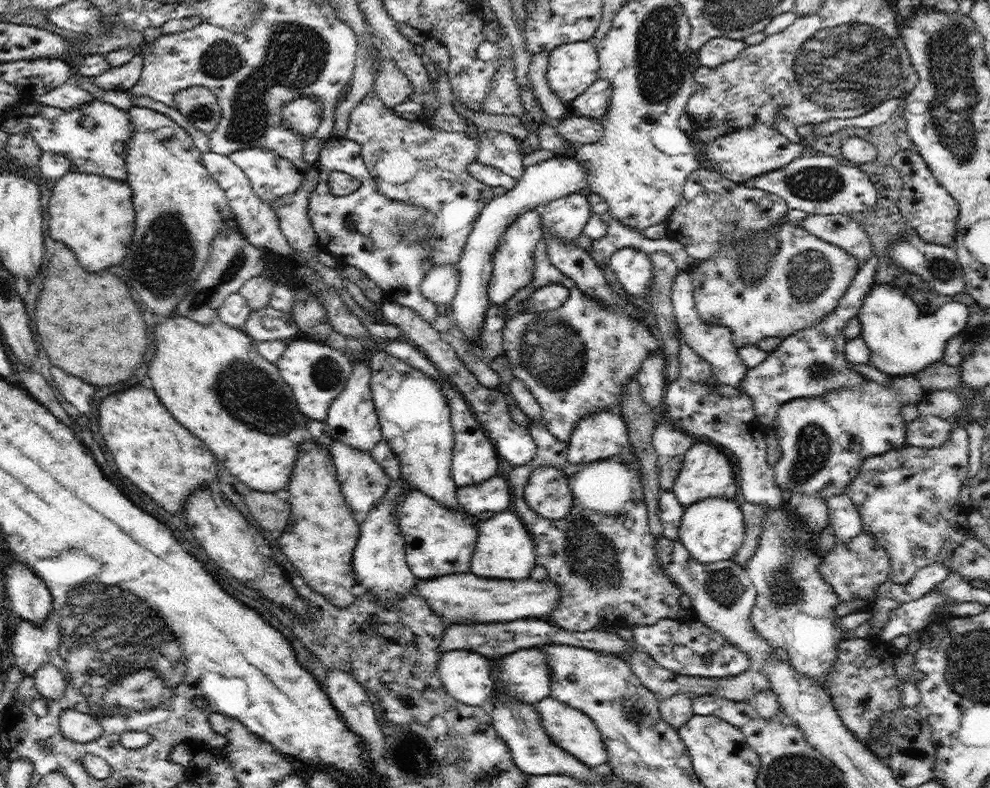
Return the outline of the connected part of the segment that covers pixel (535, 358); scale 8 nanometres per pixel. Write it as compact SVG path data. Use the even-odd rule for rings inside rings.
M544 240L539 242L537 254L534 256L532 282L527 287L520 288L520 291L508 300L505 305L505 318L507 325L502 332L502 344L512 375L522 380L524 386L537 399L542 409L540 422L553 436L556 436L557 440L563 442L570 441L576 424L584 416L600 409L618 409L620 400L626 392L626 384L630 382L628 378L635 378L643 361L651 352L661 351L651 331L639 324L631 314L608 310L600 300L587 296L570 277L560 272L560 269L549 260ZM550 284L562 284L568 288L569 296L564 305L552 311L527 312L523 308L524 302L532 298L538 288L550 286Z

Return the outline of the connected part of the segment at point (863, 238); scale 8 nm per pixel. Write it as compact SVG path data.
M847 214L810 215L798 222L812 235L844 248L846 252L856 256L861 266L873 255L870 235L864 225L858 223Z

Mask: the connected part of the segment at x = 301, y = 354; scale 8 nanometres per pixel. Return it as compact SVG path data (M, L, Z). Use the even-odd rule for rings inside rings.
M305 338L288 342L276 366L284 382L292 389L298 408L306 416L326 422L330 405L346 387L352 373L351 364L352 360L340 349Z

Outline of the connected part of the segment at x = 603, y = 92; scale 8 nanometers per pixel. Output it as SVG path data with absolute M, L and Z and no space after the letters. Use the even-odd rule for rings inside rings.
M596 79L585 92L570 103L571 113L600 121L610 110L612 96L612 83L608 79Z

